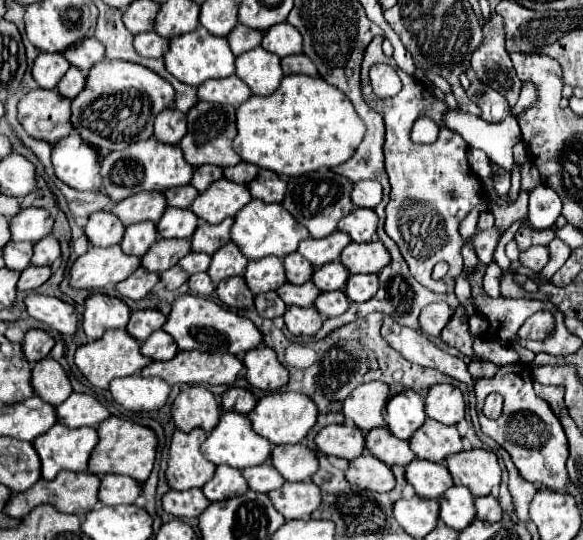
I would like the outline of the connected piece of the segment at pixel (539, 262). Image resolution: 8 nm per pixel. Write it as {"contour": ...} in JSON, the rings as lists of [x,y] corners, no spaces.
{"contour":[[[529,247],[527,251],[521,251],[521,255],[519,255],[519,263],[535,273],[545,267],[547,259],[549,259],[547,247]]]}

